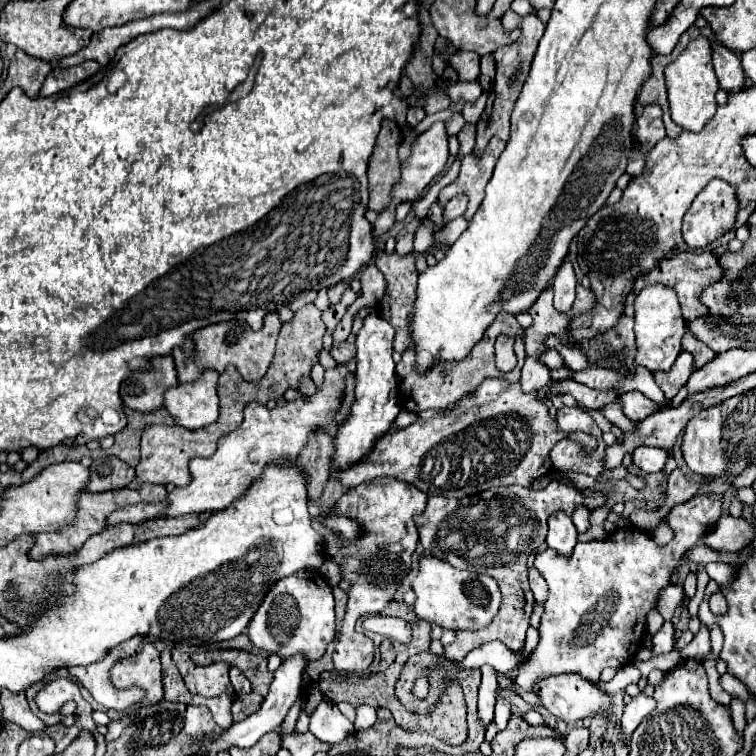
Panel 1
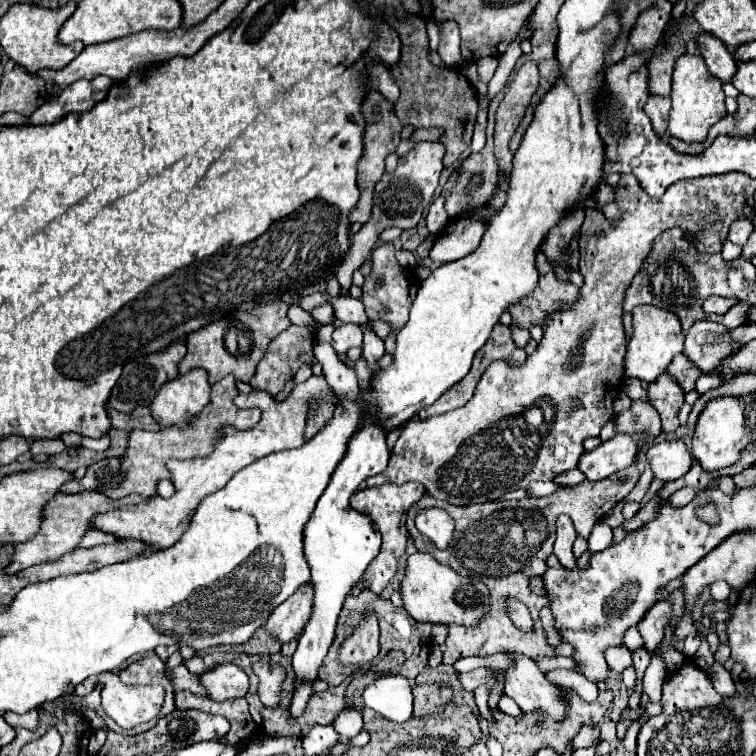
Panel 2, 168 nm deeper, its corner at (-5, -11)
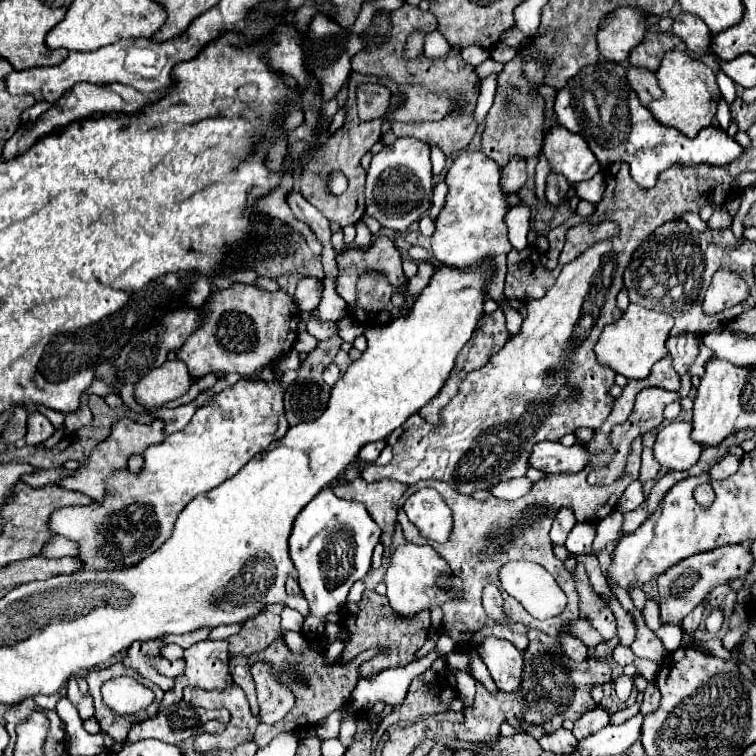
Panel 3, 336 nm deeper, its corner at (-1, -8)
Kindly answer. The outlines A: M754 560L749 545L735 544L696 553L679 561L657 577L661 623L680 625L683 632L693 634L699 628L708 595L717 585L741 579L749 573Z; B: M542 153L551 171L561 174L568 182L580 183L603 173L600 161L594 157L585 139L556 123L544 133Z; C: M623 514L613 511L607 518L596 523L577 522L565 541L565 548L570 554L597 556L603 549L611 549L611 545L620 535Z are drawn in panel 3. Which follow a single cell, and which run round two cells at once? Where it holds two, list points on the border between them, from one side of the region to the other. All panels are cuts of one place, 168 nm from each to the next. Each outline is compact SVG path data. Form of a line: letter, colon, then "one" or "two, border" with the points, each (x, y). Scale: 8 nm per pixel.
A: two, border (707, 598), (682, 620), (680, 626)
B: one
C: two, border (596, 523), (594, 538), (590, 553)

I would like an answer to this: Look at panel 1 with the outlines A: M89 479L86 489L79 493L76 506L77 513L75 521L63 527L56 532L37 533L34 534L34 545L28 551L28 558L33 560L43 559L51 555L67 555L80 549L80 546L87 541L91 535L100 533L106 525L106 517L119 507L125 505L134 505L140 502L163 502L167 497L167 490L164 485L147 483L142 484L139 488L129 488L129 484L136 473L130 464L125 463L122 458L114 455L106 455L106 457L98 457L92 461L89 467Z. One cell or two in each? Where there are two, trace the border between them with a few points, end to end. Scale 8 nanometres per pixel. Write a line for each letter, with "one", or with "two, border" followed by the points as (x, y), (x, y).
A: two, border (128, 486), (98, 492), (91, 492), (86, 488)

